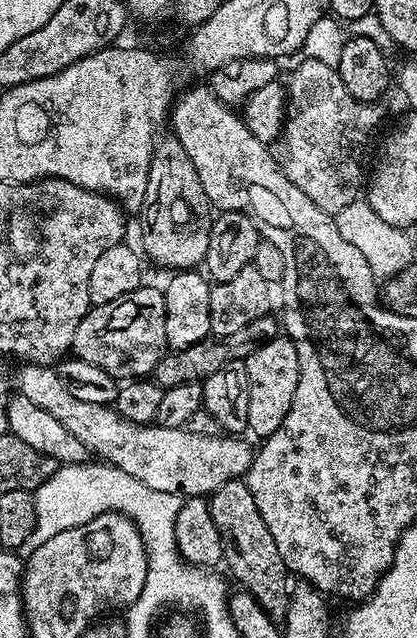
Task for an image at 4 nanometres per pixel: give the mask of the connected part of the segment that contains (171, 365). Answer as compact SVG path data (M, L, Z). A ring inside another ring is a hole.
M269 313L258 317L258 321L250 321L243 329L229 335L212 335L209 338L198 341L198 345L190 345L190 349L169 350L158 361L158 365L152 370L151 378L159 387L165 389L174 385L190 385L191 383L203 383L210 373L218 373L218 369L230 365L230 361L246 360L254 349L258 349L266 341L277 338L281 334L282 327L277 316Z

